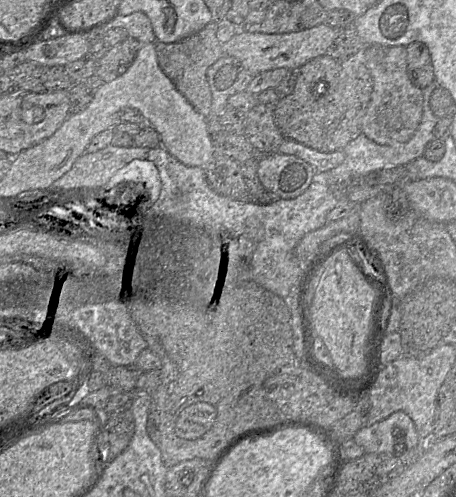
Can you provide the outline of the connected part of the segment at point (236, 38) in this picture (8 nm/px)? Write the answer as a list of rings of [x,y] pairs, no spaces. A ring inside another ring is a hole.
[[[326,23],[282,34],[258,33],[248,29],[239,29],[229,41],[223,44],[223,55],[237,59],[253,75],[274,69],[287,69],[295,72],[310,60],[325,55],[337,35],[338,30]]]

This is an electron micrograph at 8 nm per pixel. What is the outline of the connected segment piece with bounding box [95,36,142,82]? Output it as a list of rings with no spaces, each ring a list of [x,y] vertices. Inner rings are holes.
[[[126,37],[120,43],[110,47],[104,56],[96,62],[96,73],[104,82],[109,82],[123,74],[134,61],[141,42]]]

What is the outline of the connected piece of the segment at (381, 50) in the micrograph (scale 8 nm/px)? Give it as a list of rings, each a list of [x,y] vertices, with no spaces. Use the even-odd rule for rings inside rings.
[[[366,45],[364,55],[373,80],[373,90],[366,113],[362,118],[361,132],[372,141],[382,145],[406,142],[416,131],[423,114],[422,89],[416,87],[408,77],[406,47]]]

